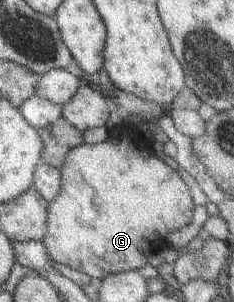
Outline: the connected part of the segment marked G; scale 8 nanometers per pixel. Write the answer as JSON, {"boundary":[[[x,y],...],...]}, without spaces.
{"boundary":[[[114,134],[94,144],[82,142],[66,152],[58,168],[61,186],[49,201],[47,228],[41,239],[51,261],[100,281],[107,275],[142,267],[147,263],[148,252],[164,246],[167,233],[190,223],[195,205],[180,172],[154,155],[149,147],[142,149],[142,143],[136,137],[130,141]]]}

